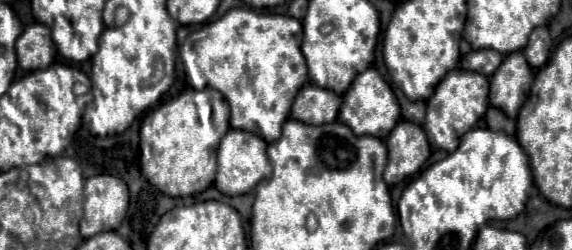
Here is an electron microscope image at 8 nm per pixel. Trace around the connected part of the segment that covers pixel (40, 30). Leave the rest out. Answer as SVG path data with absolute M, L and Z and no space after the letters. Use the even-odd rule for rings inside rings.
M34 23L24 29L24 33L16 41L16 57L18 65L24 71L44 69L54 61L56 47L50 41L50 29L42 23Z

